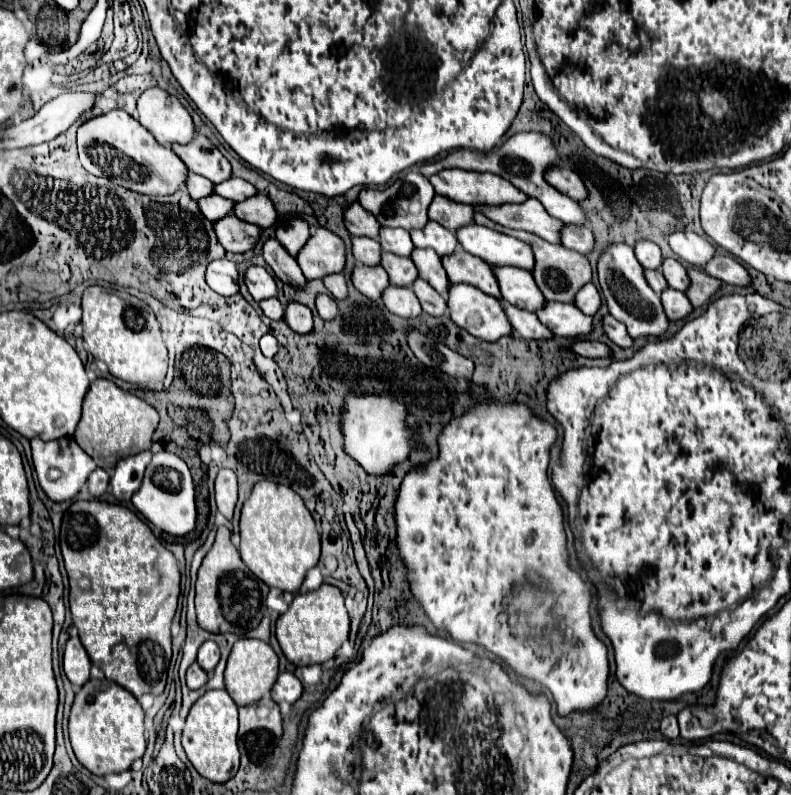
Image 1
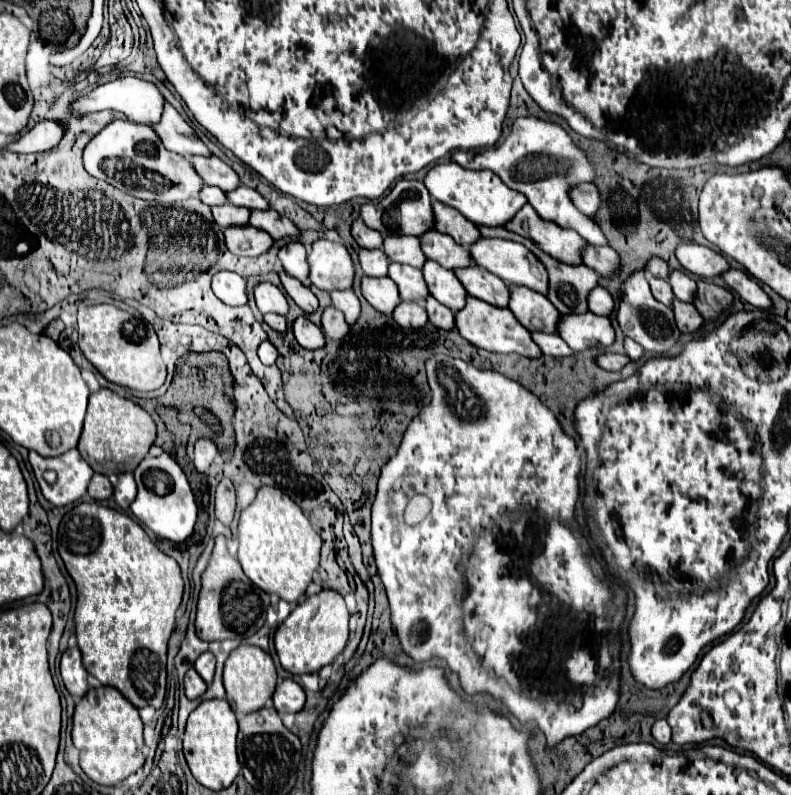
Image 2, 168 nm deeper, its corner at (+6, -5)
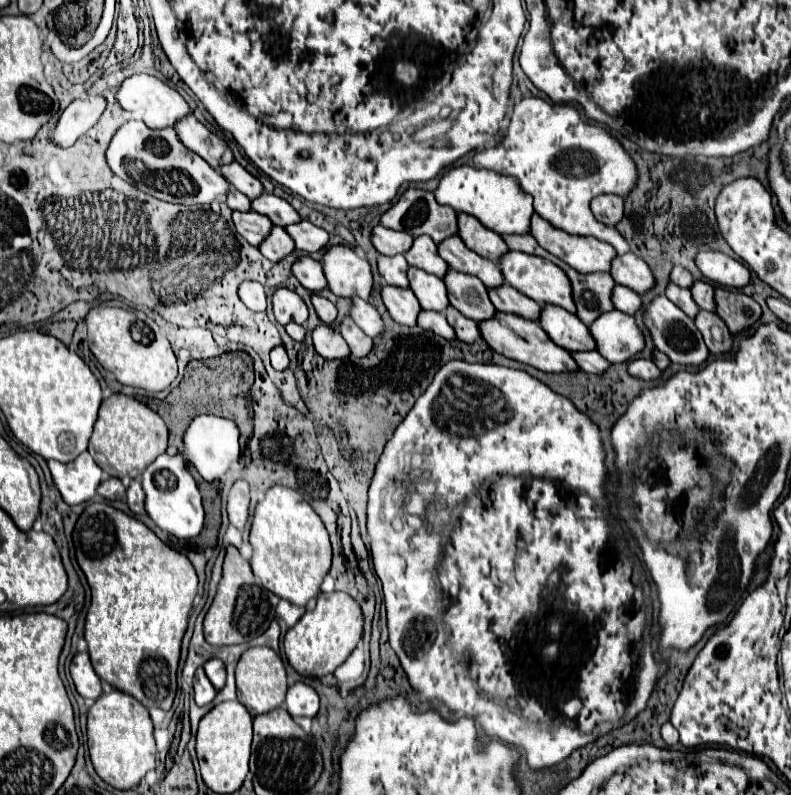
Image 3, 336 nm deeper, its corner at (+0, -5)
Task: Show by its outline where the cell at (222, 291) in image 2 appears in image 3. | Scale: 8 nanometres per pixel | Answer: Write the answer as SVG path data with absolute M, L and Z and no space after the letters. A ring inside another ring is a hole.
M244 281L238 289L242 303L252 311L266 311L266 289L256 281Z

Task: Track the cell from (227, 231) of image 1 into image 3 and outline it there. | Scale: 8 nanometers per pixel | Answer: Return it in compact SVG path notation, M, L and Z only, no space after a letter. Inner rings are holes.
M274 227L270 237L264 239L264 243L260 245L260 251L264 257L268 257L270 261L280 261L284 259L286 255L290 255L294 251L294 243L292 243L292 237L282 229L282 227Z

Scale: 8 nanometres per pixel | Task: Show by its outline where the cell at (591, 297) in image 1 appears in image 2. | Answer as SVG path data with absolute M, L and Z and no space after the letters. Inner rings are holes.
M594 287L588 297L588 311L592 311L594 315L610 315L612 309L614 309L612 295L602 287Z

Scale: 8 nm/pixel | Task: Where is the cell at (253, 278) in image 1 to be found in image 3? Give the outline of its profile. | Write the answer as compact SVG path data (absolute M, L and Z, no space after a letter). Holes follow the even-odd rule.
M280 287L280 289L276 289L272 303L274 303L274 315L276 315L278 323L282 323L282 325L288 325L288 323L304 325L308 321L308 307L300 299L298 293L294 293L286 287Z

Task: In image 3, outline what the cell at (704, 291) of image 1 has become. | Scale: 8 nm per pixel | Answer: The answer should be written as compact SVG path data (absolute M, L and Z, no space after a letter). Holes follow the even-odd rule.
M716 287L716 305L716 313L726 321L732 333L746 331L762 317L762 309L752 297L724 287Z

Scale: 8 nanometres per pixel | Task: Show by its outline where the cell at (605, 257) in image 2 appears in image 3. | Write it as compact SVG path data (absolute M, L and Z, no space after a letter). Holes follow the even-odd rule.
M626 253L622 257L616 257L612 261L612 271L610 273L612 273L616 283L626 285L640 295L648 293L656 285L654 273L648 267L648 263L642 261L640 257L636 257L634 253Z

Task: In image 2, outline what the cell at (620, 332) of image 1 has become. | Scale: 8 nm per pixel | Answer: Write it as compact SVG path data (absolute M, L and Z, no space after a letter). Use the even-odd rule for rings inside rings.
M624 337L624 349L626 349L626 355L632 361L638 361L642 357L642 353L644 353L644 349L638 343L634 343L630 337Z

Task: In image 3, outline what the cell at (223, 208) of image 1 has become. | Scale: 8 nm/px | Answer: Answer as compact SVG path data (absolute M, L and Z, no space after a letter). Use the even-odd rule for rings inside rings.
M234 211L232 219L236 225L236 231L254 247L258 247L272 231L272 221L268 221L268 217L256 211L246 211L246 213Z

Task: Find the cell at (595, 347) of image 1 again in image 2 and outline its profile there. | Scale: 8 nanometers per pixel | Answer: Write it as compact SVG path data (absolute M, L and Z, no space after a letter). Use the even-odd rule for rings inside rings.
M604 353L604 355L596 355L596 363L598 367L606 369L606 371L620 371L630 359L626 355L614 355L614 353Z

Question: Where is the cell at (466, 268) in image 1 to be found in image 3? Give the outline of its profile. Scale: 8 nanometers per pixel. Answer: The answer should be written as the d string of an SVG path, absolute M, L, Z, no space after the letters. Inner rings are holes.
M510 285L490 289L490 301L502 313L512 313L512 315L518 315L518 317L524 317L530 321L538 321L538 317L540 317L542 305L528 299L526 295L522 295L518 289L514 289Z

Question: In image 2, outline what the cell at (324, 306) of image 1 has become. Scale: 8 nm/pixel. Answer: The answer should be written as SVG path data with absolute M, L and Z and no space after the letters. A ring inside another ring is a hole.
M328 307L324 309L322 313L322 331L332 337L332 339L342 339L346 333L348 333L350 325L346 323L344 319L344 313L334 309L334 307Z

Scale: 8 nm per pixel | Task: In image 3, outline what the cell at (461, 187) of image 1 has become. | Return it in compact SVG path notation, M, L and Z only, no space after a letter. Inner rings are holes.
M462 165L458 169L450 169L440 179L440 185L434 195L440 205L448 205L458 213L462 211L462 213L474 215L484 227L492 229L498 235L530 233L530 217L534 213L532 197L528 193L522 193L522 189L518 187L518 181L514 181L512 177Z

